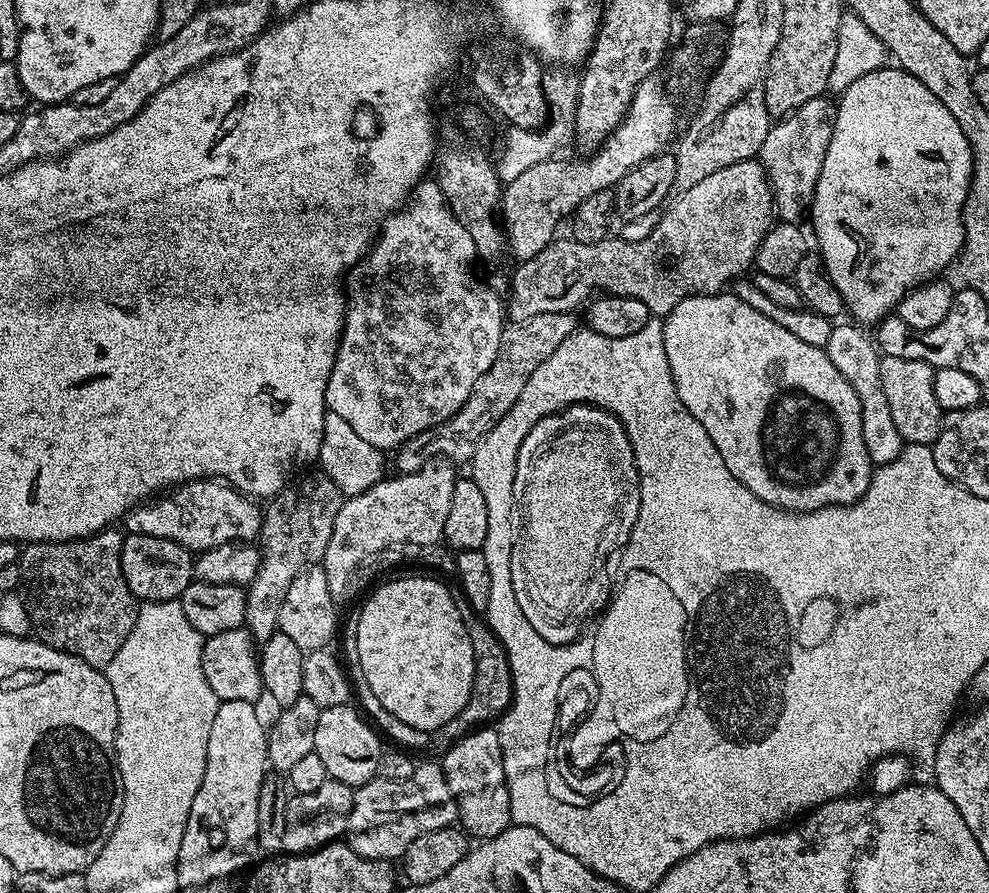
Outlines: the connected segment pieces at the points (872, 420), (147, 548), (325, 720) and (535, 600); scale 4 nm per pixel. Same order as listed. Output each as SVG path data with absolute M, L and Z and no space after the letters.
M837 323L830 334L830 342L826 349L830 362L834 362L838 374L854 388L858 394L858 402L862 412L862 442L870 454L873 465L889 464L898 458L906 445L902 434L894 426L894 418L890 418L890 402L886 402L886 394L882 391L882 374L880 373L880 357L873 337L868 336L855 323Z
M146 534L125 535L122 554L122 574L126 578L126 586L130 586L133 596L140 602L162 602L163 600L179 600L182 590L191 584L194 579L193 553L178 544L178 542L166 538L150 537Z
M346 703L342 706L321 708L318 730L314 730L314 752L318 754L318 758L322 758L322 763L326 765L331 779L343 784L359 786L377 779L382 747L380 748L381 737L377 729L356 708L357 713L352 707L351 703Z
M571 404L563 412L542 418L538 426L534 426L530 434L526 434L526 442L522 442L522 450L518 450L514 494L519 515L524 515L524 528L522 524L516 551L513 552L510 562L510 574L514 582L514 594L518 598L518 606L522 606L522 614L526 614L526 622L530 622L530 626L534 626L534 630L538 630L538 634L542 634L546 642L571 644L581 635L580 627L583 626L584 620L591 621L607 605L610 599L609 589L596 587L607 582L608 576L604 573L604 567L608 564L608 555L611 552L619 553L628 543L628 535L634 530L634 522L640 513L640 472L636 469L634 450L630 446L628 435L620 419L613 412L607 412L604 408L594 408L591 404Z

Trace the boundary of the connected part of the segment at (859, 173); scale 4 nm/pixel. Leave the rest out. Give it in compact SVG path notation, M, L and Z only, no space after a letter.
M885 66L858 78L839 97L835 105L836 120L832 123L832 137L830 144L826 146L826 158L822 158L822 168L818 174L816 189L812 194L812 206L810 209L810 220L812 216L812 232L814 244L818 249L818 255L828 271L828 277L834 282L838 294L842 294L847 315L857 325L875 326L889 315L897 307L897 304L908 292L925 281L931 281L939 268L944 268L948 263L955 261L958 256L958 228L952 225L952 211L957 211L958 196L956 200L956 188L963 189L969 183L972 170L972 151L968 149L966 134L962 134L962 126L954 122L954 114L942 106L918 78L905 72L899 66Z

